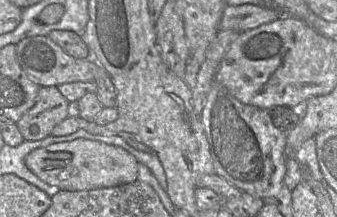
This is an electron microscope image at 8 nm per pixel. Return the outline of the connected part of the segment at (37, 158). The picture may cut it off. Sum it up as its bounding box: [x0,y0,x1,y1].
[25,139,139,191]

